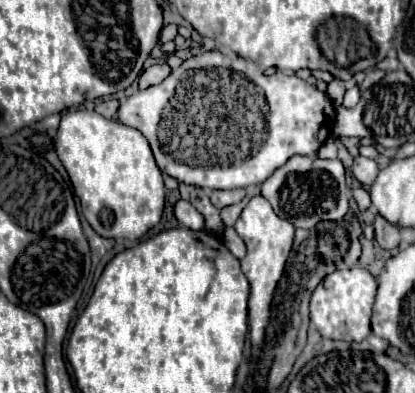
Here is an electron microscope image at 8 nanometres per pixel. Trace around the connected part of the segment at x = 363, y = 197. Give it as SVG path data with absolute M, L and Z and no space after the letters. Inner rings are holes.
M363 187L354 188L352 191L352 196L361 212L365 211L371 206L370 194L363 189Z

